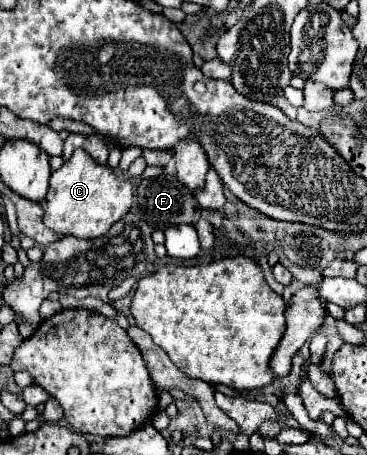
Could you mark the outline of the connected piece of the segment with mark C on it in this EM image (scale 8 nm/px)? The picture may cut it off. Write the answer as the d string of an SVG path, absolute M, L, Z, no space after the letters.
M75 149L71 159L51 173L43 203L43 223L59 235L93 239L107 233L111 225L129 211L131 203L133 183L127 177L115 173L107 165L99 165L87 151Z

